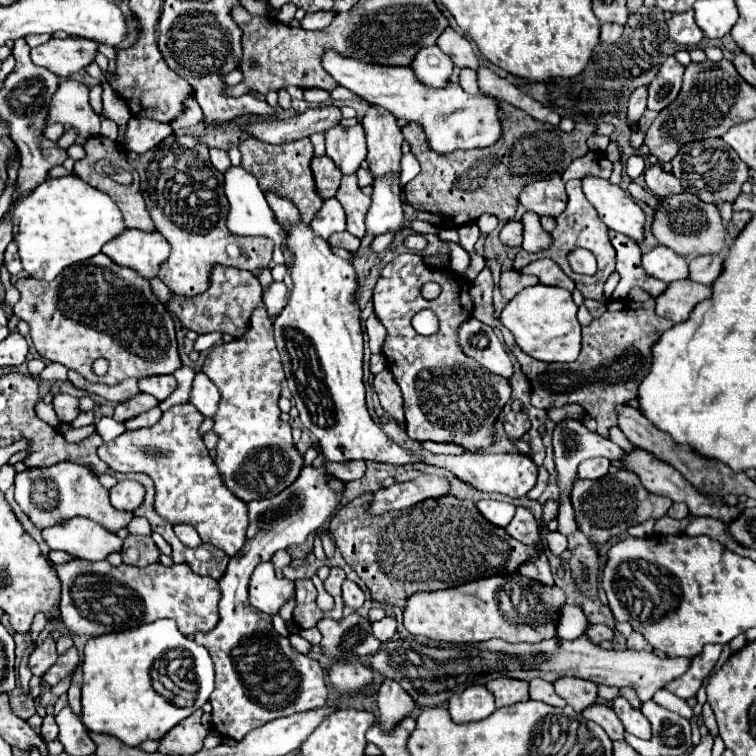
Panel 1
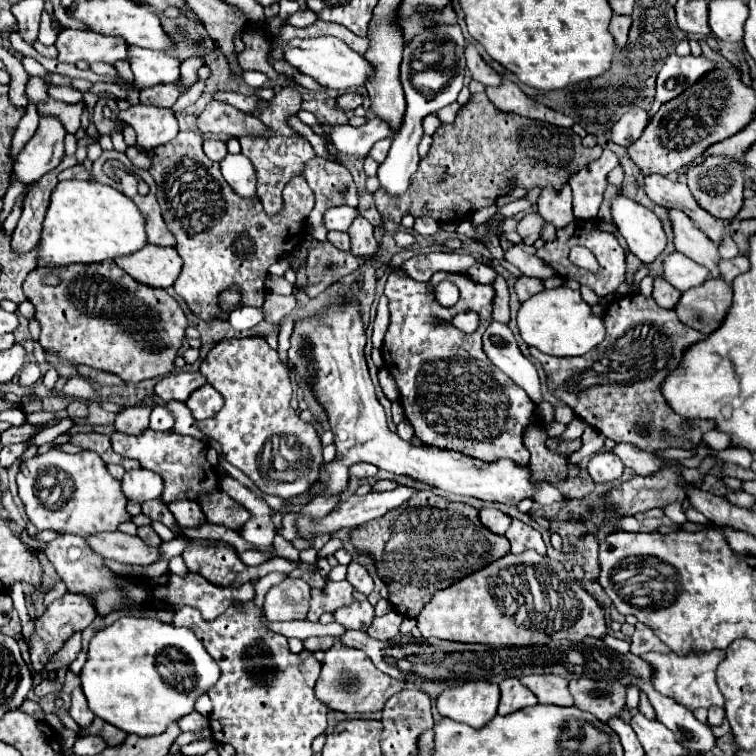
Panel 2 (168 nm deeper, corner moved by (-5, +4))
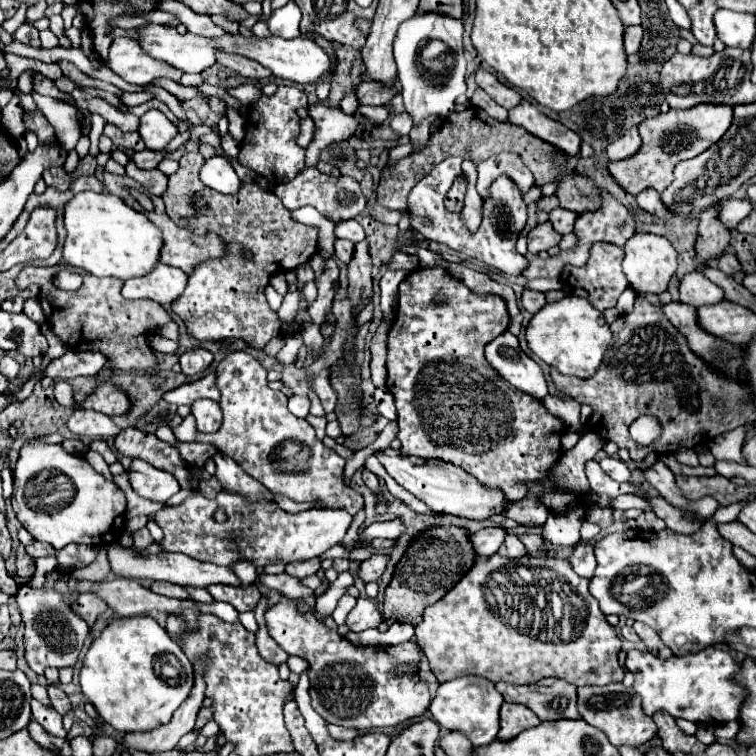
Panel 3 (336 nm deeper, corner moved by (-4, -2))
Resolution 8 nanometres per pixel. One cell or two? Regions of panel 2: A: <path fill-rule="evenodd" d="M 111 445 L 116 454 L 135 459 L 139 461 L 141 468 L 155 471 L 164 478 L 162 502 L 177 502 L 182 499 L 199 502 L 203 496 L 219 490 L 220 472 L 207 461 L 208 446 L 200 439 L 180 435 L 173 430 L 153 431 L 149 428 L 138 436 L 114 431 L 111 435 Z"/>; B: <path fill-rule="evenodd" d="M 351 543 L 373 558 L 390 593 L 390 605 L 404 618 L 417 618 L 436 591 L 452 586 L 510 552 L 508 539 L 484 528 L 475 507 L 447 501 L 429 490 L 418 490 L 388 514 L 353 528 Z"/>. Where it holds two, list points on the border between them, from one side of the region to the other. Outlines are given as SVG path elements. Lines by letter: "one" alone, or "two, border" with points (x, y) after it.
A: one
B: one

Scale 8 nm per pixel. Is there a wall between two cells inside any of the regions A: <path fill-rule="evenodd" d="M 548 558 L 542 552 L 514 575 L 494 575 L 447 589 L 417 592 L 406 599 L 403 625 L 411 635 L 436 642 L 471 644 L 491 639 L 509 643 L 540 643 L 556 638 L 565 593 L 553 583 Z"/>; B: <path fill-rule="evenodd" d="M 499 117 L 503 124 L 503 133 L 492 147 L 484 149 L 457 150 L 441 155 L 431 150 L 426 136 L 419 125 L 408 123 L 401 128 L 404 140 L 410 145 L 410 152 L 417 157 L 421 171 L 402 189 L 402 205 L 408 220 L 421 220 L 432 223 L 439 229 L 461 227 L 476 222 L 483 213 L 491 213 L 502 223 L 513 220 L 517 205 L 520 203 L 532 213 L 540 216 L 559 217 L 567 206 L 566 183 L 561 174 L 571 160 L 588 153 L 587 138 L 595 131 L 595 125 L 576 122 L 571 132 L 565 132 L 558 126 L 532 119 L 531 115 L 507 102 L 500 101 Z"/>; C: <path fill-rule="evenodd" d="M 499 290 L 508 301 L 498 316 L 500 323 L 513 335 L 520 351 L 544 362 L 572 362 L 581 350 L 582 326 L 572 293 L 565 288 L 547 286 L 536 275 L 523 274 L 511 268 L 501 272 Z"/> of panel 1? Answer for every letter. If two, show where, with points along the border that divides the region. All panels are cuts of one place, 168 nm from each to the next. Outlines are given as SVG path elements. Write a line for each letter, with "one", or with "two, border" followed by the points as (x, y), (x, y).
A: two, border (518, 573), (538, 582), (553, 585)
B: two, border (559, 176), (543, 177), (528, 183), (518, 194), (518, 203)
C: two, border (540, 282), (525, 286), (508, 301)

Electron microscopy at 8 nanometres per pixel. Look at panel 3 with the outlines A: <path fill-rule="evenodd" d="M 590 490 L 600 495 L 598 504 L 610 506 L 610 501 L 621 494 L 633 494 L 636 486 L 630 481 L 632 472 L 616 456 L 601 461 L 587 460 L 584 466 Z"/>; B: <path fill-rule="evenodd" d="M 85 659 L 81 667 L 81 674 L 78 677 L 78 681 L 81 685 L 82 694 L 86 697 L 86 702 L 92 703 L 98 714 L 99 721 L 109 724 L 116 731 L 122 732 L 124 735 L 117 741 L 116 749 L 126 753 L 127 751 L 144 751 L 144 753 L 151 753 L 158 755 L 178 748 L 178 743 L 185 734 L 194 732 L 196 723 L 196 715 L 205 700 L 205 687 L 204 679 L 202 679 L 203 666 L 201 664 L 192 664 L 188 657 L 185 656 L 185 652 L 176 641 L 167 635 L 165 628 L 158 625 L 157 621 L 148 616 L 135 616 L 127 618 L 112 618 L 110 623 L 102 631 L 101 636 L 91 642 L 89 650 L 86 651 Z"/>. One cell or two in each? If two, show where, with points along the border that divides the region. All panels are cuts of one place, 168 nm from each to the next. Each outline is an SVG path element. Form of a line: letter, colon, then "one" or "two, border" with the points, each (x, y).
A: two, border (598, 462), (599, 467), (612, 479), (628, 482)
B: two, border (195, 665), (193, 667), (194, 683), (189, 695), (167, 722), (149, 731), (124, 734)

